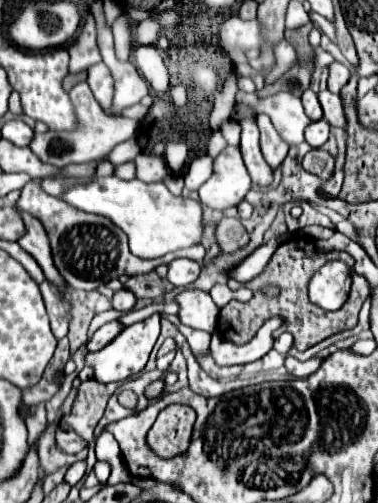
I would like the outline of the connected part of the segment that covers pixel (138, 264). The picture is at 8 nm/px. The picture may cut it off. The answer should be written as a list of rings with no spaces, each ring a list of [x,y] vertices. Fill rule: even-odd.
[[[33,179],[21,189],[17,209],[33,213],[33,217],[37,217],[43,223],[43,227],[49,235],[49,241],[51,241],[55,267],[59,269],[63,279],[73,289],[83,289],[83,291],[97,289],[97,287],[109,283],[111,279],[115,279],[115,271],[117,271],[117,277],[121,277],[121,275],[131,277],[131,275],[151,273],[157,265],[169,263],[177,257],[187,257],[187,259],[195,259],[195,261],[203,261],[203,257],[205,257],[203,245],[195,245],[193,249],[181,249],[175,255],[165,255],[159,259],[135,257],[129,251],[127,235],[121,229],[117,229],[113,225],[113,221],[109,221],[107,217],[101,217],[101,215],[85,213],[81,209],[73,209],[71,205],[63,205],[61,199],[51,197],[41,189],[41,179]],[[115,233],[117,233],[117,237],[115,237]]]

